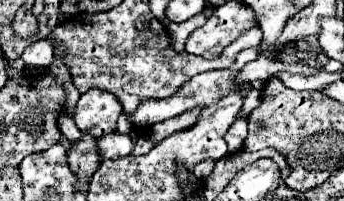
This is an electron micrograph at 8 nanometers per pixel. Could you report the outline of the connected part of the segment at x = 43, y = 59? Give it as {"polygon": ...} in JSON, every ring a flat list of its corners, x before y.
{"polygon":[[37,40,31,46,25,48,25,52,21,54,21,60,27,66,39,66,39,68,47,68,51,64,53,58,53,44,49,40]]}

